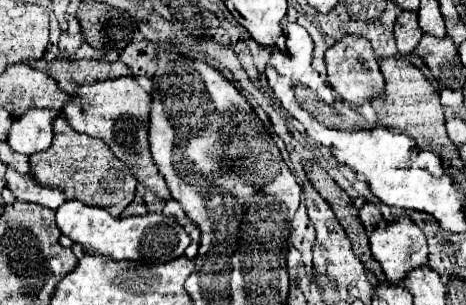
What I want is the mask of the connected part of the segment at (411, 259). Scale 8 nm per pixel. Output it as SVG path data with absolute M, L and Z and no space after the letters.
M400 216L392 222L382 222L370 236L370 246L372 246L372 256L380 262L386 280L392 286L400 286L402 280L406 278L406 274L410 274L416 268L426 266L428 262L428 244L426 244L426 236L422 234L422 230L408 218L408 216Z

